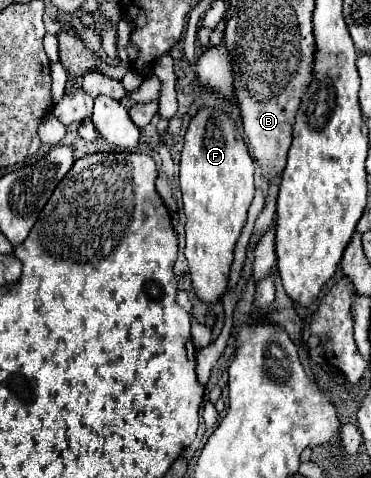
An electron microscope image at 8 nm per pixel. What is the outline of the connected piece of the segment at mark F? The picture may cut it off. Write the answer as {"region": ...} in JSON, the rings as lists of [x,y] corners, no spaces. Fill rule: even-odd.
{"region":[[[202,109],[190,121],[180,159],[180,189],[186,211],[184,255],[190,267],[192,291],[202,303],[214,305],[228,289],[230,267],[234,261],[234,247],[246,225],[248,207],[254,197],[254,161],[248,153],[248,147],[244,145],[244,139],[236,129],[236,123],[222,109]]]}

